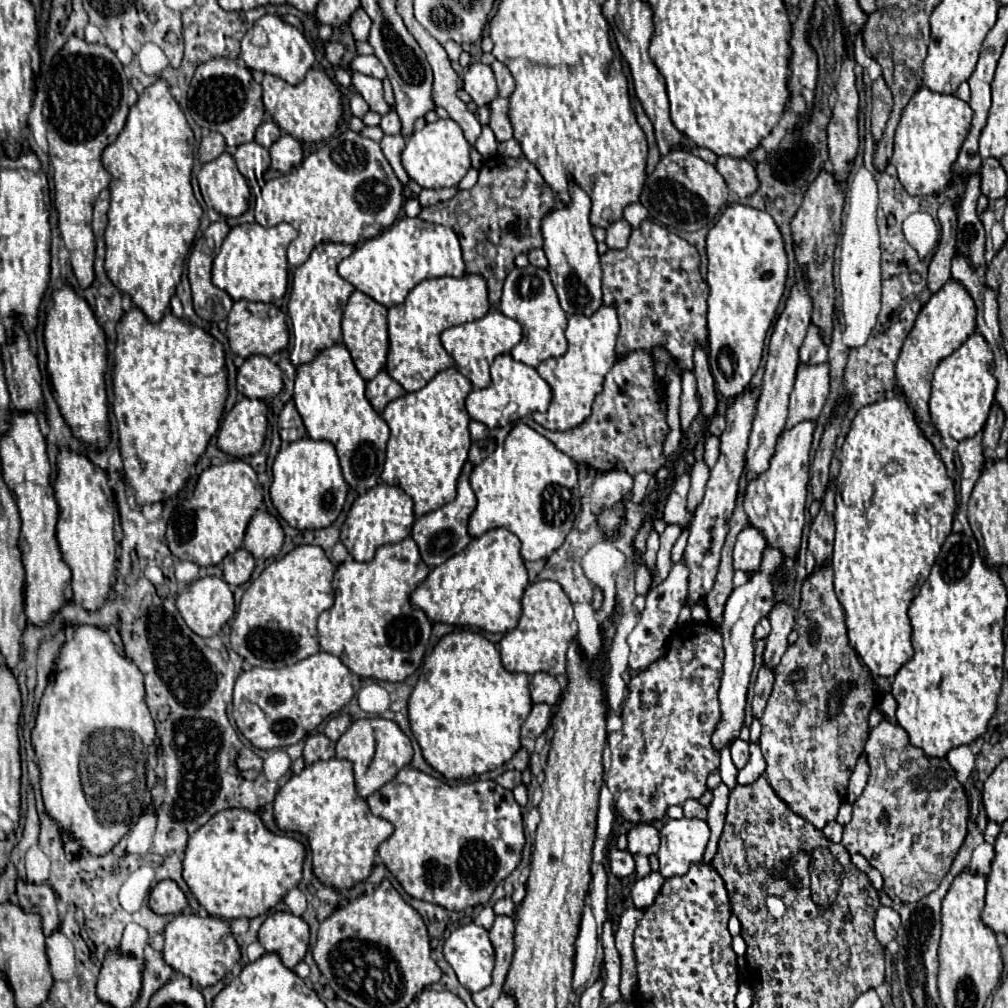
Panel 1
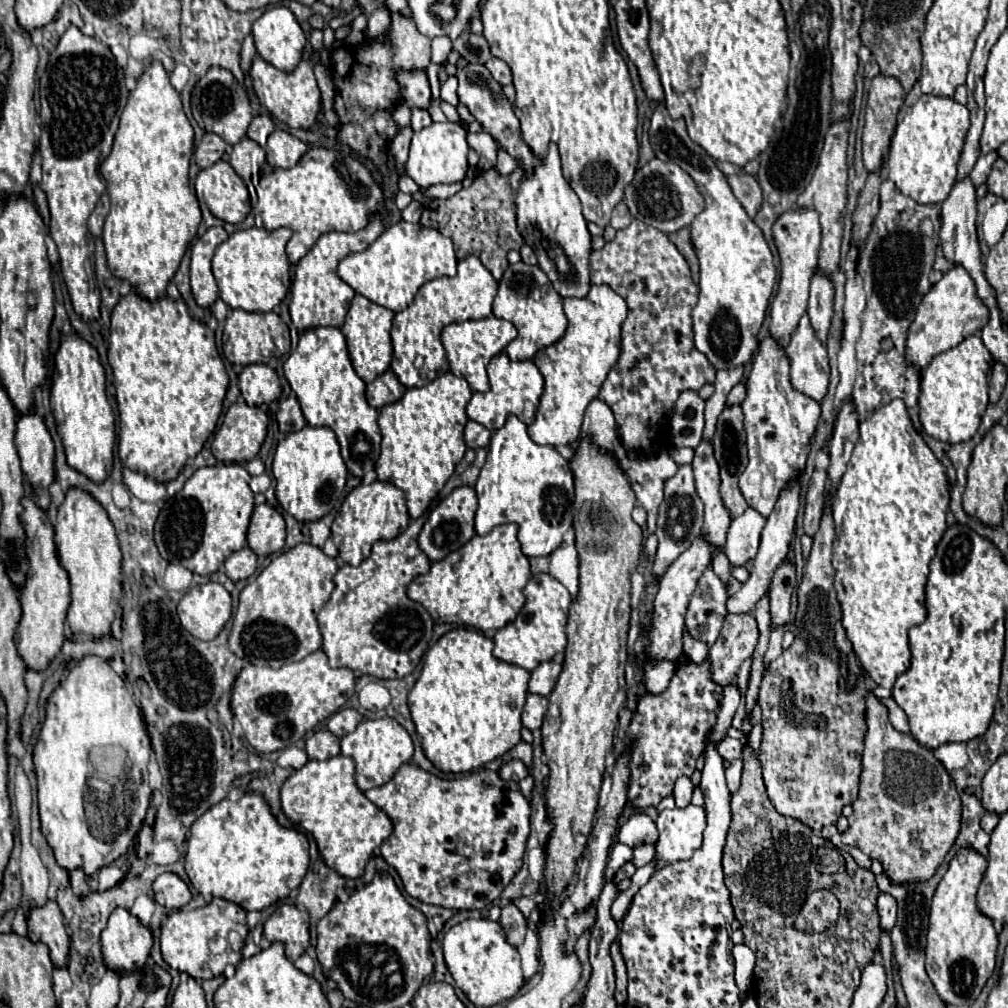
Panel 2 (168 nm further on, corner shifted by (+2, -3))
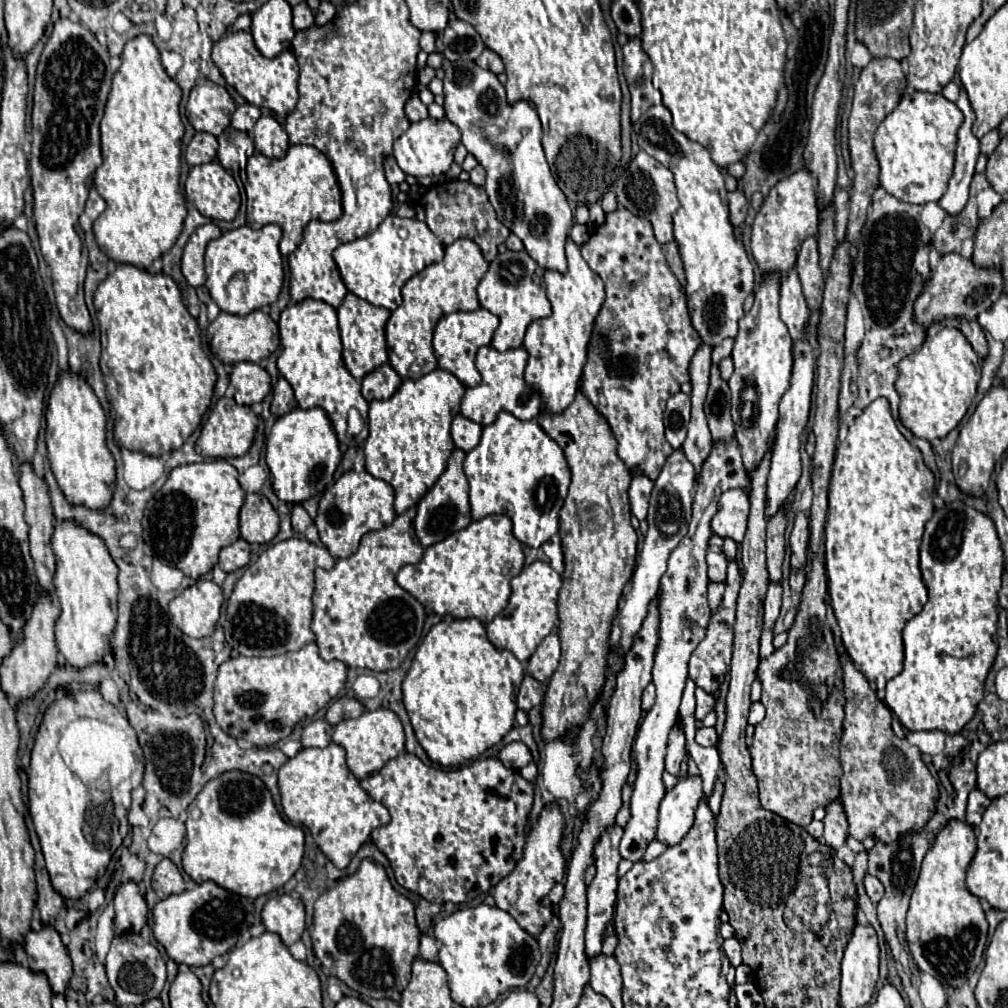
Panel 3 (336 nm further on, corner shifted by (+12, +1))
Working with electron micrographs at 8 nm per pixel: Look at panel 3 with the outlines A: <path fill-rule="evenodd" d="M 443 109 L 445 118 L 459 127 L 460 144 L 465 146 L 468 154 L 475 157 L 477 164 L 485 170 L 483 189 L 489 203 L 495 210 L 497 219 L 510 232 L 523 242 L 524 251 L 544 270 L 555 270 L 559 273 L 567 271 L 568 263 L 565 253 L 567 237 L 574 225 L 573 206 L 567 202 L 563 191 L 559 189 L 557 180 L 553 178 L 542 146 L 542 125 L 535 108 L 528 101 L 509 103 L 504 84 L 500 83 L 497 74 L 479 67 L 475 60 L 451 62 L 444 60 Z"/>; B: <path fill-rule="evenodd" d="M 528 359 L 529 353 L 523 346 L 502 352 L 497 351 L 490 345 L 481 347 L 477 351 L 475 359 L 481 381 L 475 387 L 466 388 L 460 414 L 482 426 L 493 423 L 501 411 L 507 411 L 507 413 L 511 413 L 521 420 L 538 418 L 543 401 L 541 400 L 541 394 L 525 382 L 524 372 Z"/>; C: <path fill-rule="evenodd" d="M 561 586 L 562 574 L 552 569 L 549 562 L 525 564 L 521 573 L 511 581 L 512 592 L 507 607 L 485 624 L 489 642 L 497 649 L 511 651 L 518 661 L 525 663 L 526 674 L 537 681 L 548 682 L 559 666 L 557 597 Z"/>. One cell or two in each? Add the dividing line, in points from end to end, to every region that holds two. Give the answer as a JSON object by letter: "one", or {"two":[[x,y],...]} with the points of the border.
{"A":"one","B":"one","C":{"two":[[556,630],[554,629],[536,647],[526,663]]}}

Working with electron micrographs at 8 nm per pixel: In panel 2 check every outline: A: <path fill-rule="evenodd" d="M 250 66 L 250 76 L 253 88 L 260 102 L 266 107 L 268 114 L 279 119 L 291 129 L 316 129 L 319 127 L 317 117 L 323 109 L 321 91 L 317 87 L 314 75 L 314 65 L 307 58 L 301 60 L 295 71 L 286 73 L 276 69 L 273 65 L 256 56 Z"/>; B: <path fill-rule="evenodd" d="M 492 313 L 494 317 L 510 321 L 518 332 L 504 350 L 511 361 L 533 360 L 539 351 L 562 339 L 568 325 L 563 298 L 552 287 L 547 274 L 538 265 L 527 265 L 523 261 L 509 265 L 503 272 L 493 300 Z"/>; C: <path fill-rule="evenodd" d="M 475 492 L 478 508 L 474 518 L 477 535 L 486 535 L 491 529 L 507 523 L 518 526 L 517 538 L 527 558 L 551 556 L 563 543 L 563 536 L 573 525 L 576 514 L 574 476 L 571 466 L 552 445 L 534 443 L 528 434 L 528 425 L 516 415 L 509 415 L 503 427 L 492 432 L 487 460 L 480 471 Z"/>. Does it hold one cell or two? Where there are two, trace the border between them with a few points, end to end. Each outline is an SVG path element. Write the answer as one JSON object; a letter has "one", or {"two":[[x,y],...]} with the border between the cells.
{"A":"one","B":"one","C":"one"}

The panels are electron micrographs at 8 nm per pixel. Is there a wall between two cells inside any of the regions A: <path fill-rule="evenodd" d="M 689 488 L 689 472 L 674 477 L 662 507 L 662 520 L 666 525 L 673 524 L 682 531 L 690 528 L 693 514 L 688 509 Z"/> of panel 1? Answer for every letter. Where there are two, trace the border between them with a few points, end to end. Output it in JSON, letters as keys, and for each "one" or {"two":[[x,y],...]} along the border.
{"A":"one"}

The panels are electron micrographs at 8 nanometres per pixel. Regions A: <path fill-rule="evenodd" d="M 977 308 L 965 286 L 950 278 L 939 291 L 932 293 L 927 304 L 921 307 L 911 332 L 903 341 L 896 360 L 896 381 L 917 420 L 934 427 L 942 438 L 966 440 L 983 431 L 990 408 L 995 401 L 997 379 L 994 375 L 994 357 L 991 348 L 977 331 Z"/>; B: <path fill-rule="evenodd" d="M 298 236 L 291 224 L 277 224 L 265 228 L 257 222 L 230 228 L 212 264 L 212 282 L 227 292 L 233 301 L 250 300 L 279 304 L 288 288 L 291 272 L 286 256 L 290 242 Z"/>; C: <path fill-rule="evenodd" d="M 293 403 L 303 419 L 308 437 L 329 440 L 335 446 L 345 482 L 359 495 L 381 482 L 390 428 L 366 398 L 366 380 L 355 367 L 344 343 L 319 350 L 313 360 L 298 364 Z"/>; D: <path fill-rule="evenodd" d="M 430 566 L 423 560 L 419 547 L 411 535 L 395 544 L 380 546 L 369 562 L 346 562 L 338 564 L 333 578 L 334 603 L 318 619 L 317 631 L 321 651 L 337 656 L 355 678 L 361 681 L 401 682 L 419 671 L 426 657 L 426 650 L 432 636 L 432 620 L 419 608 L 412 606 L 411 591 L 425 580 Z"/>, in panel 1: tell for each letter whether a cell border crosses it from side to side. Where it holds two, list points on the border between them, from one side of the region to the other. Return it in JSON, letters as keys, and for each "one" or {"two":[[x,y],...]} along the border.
{"A":{"two":[[974,333],[947,355],[932,372],[930,394],[927,403],[930,423]]},"B":"one","C":"one","D":"one"}

